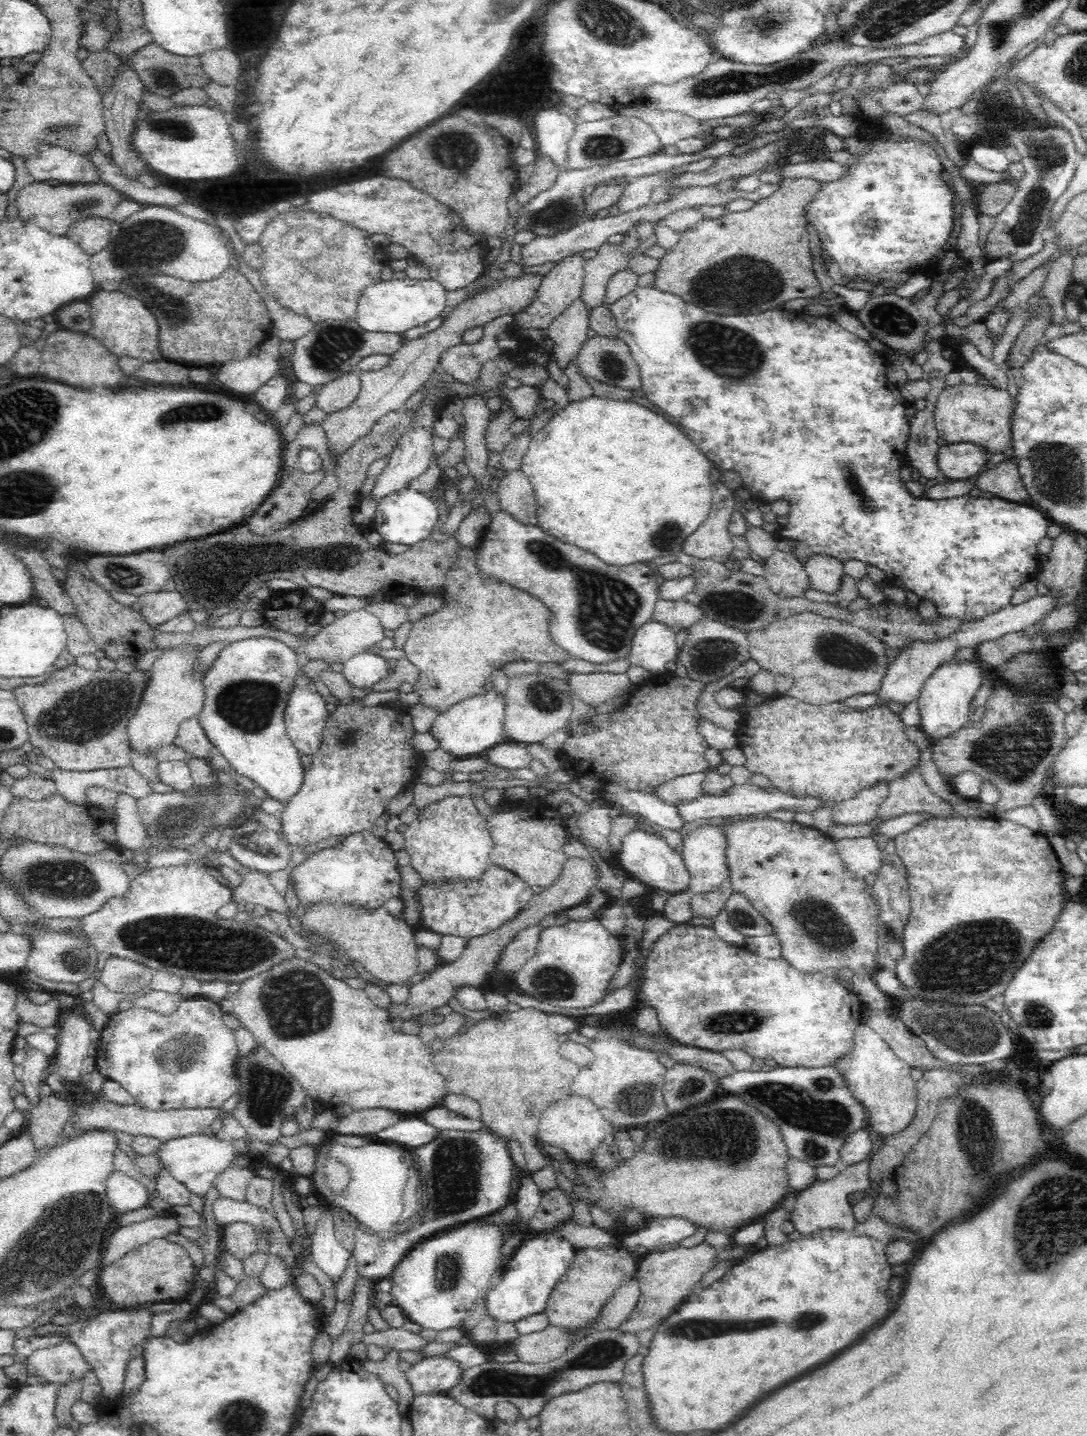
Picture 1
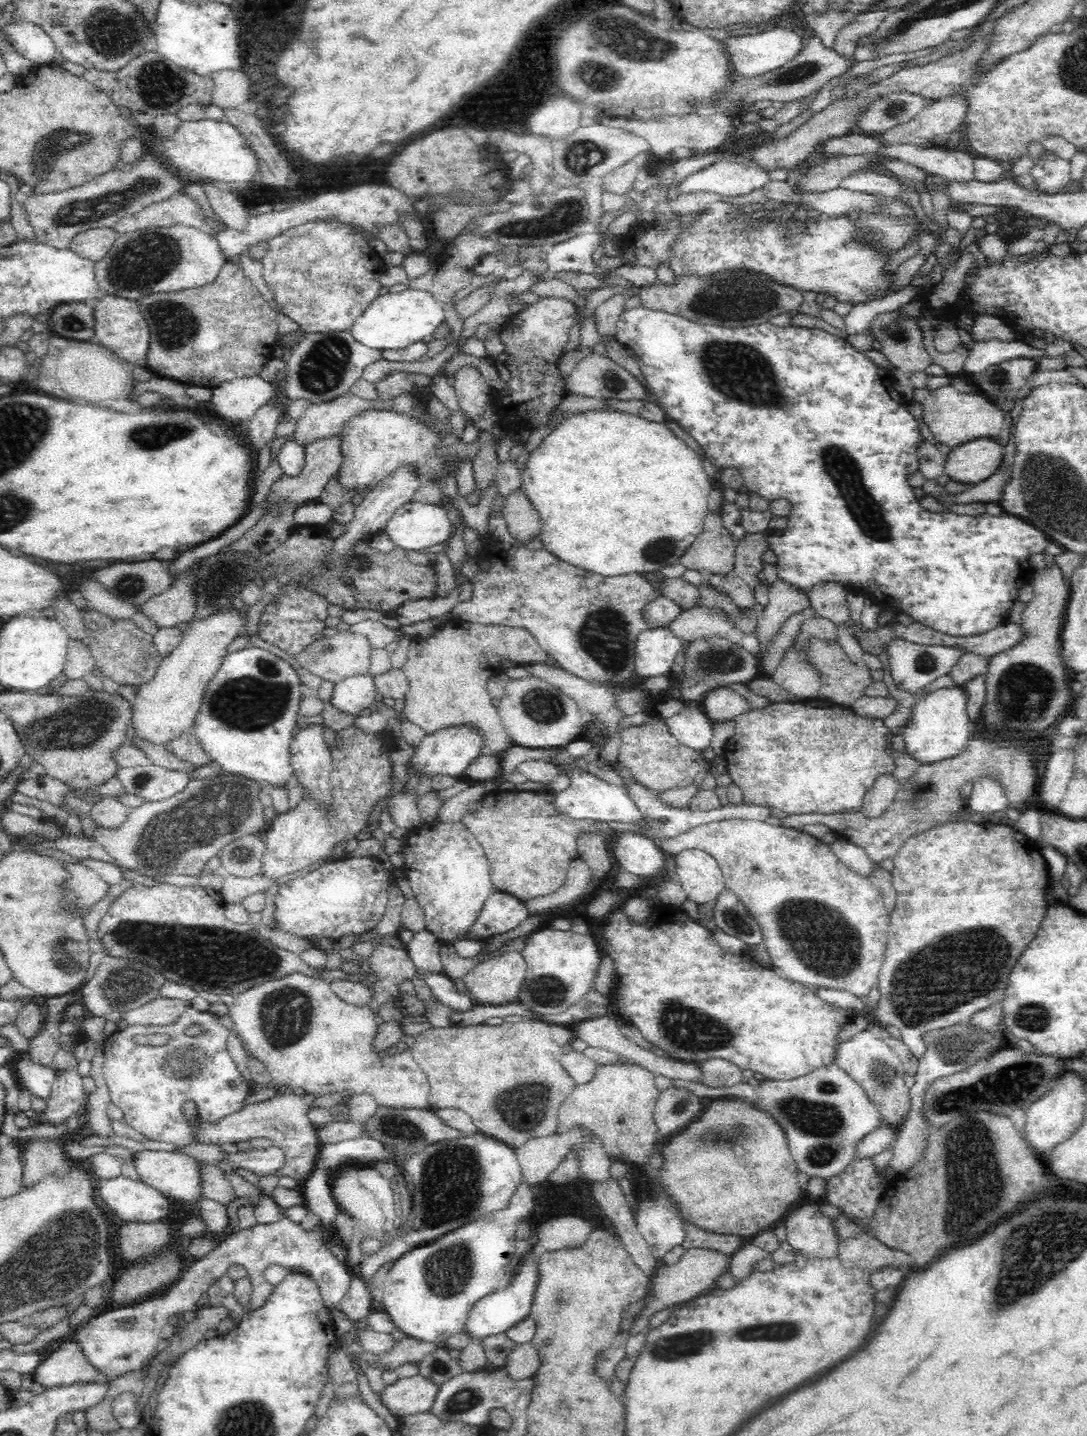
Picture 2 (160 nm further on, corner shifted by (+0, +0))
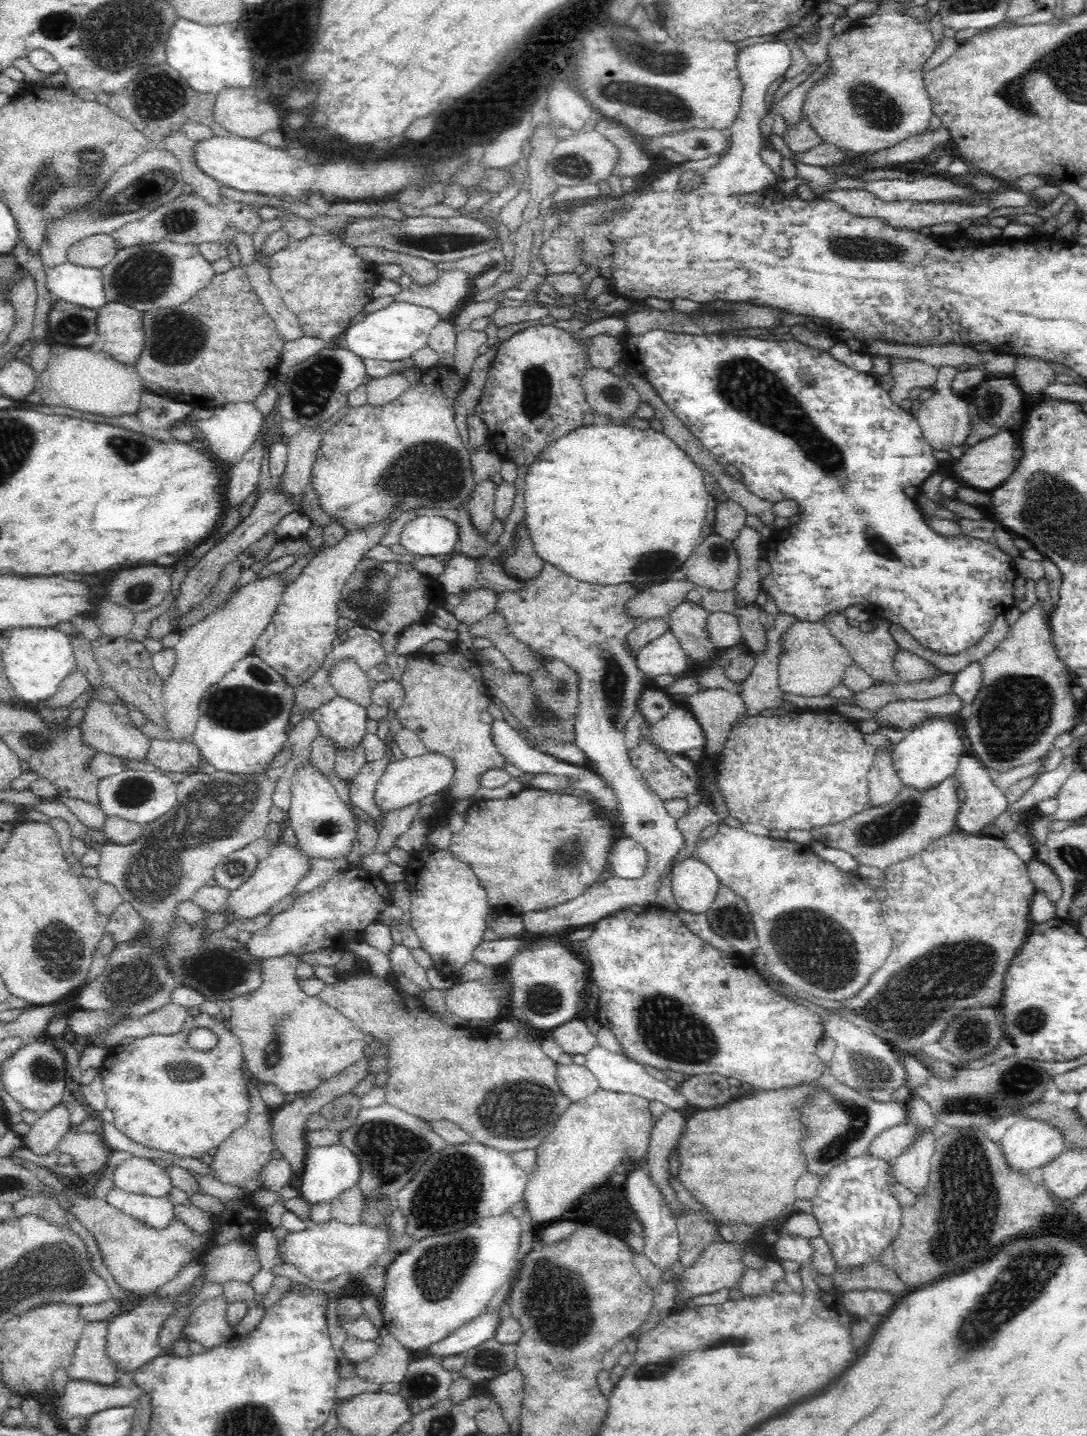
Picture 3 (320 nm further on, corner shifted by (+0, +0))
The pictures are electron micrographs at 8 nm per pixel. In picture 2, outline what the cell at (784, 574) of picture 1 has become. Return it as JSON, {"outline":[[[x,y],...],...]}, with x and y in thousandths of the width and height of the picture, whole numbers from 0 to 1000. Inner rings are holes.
{"outline":[[[719,402],[707,407],[707,419],[703,423],[701,430],[697,433],[695,443],[700,448],[700,460],[703,451],[707,450],[708,444],[716,440],[719,433],[744,421],[744,416],[738,409]]]}

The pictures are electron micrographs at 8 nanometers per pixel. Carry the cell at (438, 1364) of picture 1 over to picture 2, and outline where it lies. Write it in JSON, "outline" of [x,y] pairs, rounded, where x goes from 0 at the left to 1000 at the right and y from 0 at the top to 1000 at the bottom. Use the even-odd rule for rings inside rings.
{"outline":[[[388,956],[364,962],[362,964],[355,964],[349,974],[365,987],[396,981],[405,969],[405,964],[400,964],[401,960]]]}

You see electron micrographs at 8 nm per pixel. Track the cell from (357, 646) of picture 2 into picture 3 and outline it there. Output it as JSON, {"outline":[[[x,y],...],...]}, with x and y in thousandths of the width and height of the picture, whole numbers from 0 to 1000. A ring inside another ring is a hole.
{"outline":[[[328,458],[307,460],[301,468],[301,472],[304,479],[306,479],[310,484],[318,485],[337,493],[343,490],[343,476]]]}

